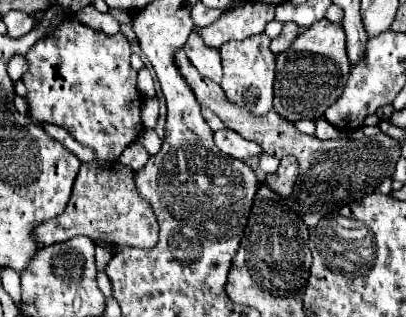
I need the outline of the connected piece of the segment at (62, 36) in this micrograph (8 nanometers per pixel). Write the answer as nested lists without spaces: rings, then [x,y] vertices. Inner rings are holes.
[[[65,17],[49,35],[41,37],[29,51],[29,71],[23,75],[23,83],[27,87],[29,115],[35,123],[53,123],[69,131],[81,145],[95,151],[99,161],[119,161],[121,153],[137,141],[143,131],[141,123],[141,93],[137,91],[137,71],[133,71],[131,63],[131,47],[123,33],[113,37],[83,25],[77,17]]]

